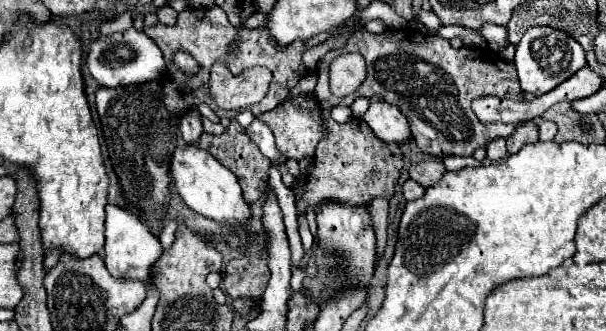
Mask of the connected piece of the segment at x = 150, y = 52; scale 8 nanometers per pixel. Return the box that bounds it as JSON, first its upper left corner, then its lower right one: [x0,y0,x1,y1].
[87,27,165,87]

